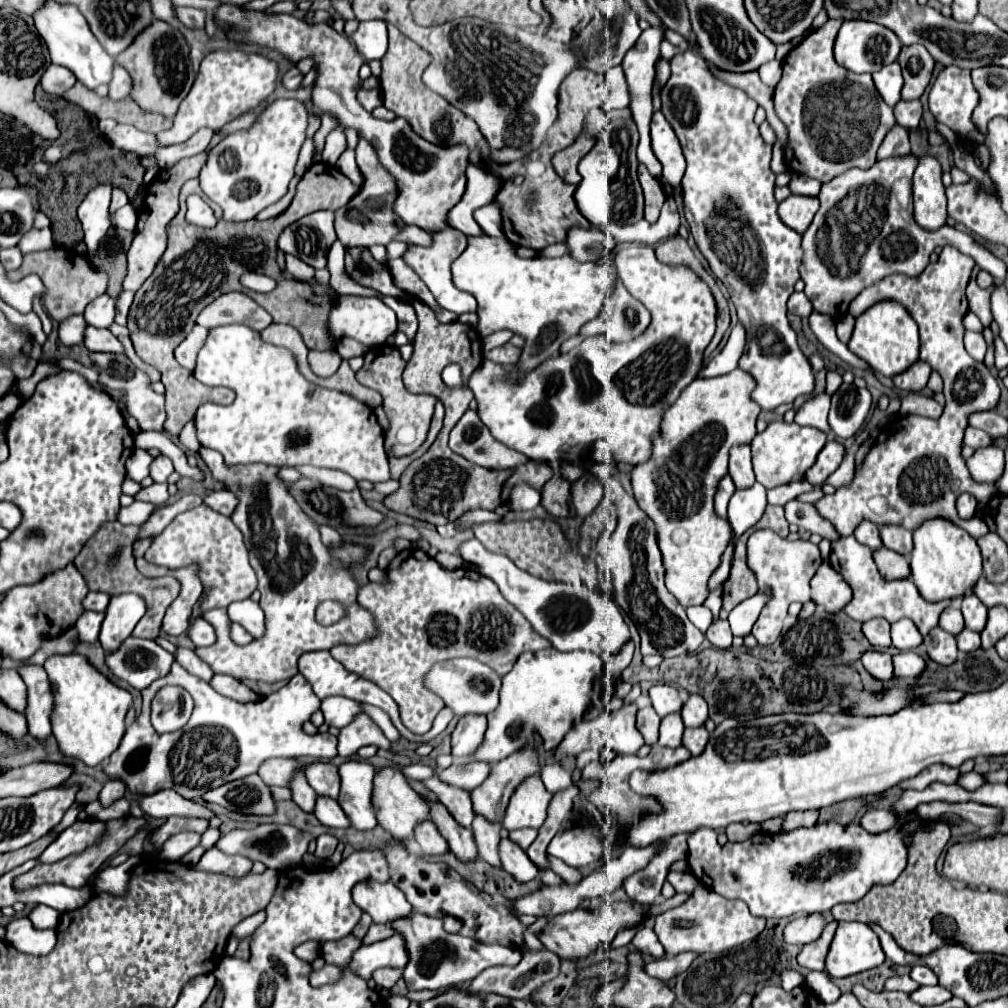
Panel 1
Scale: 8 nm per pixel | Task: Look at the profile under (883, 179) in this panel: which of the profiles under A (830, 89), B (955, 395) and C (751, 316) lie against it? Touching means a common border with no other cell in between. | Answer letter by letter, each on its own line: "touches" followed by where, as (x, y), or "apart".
A: touches (847, 170)
B: touches (885, 276)
C: touches (802, 256)

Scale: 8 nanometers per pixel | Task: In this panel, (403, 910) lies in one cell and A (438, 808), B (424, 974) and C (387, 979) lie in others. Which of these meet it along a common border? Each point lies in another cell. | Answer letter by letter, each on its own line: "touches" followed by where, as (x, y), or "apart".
A: apart
B: touches (402, 918)
C: apart

